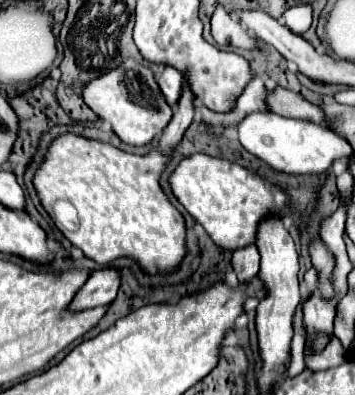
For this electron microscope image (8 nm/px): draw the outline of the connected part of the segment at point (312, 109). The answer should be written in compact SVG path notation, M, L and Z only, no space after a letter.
M275 87L273 91L267 91L267 111L273 111L283 117L295 117L295 119L315 119L315 123L323 123L323 111L319 111L317 105L311 105L305 101L299 93L287 91L283 87Z

